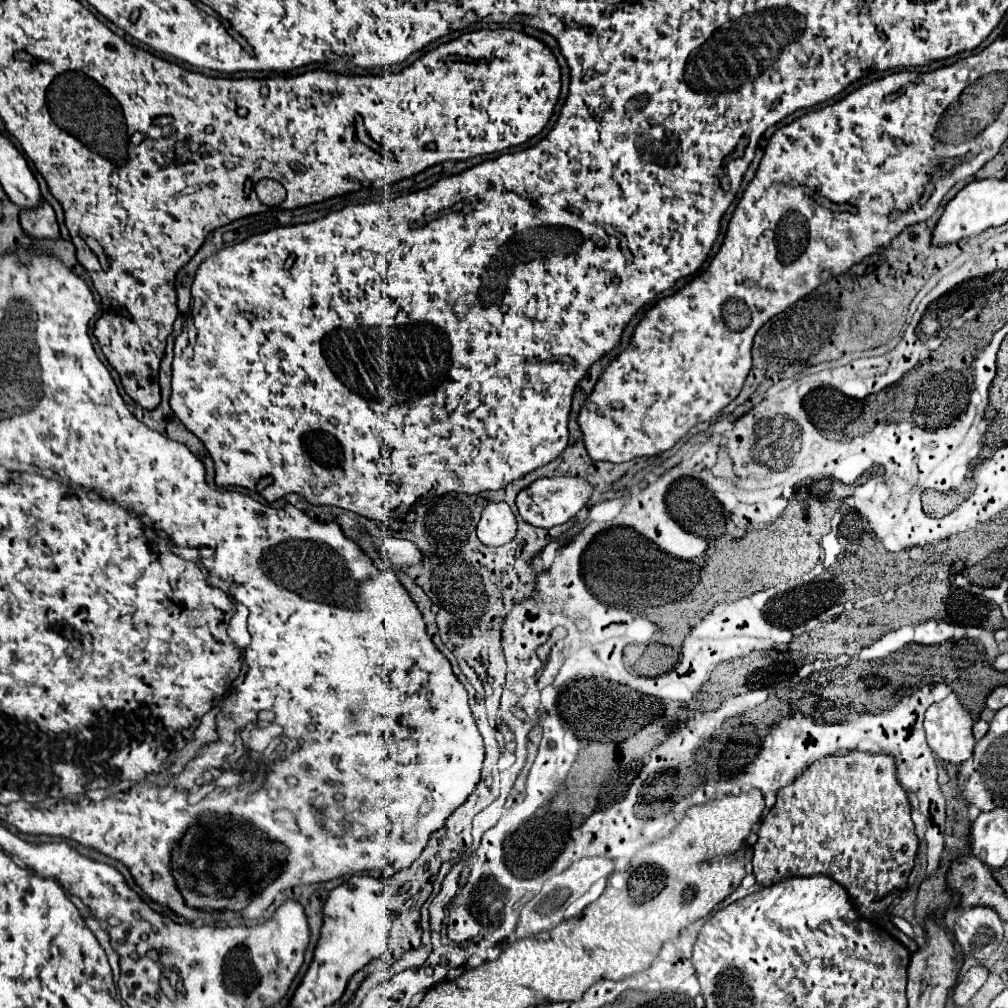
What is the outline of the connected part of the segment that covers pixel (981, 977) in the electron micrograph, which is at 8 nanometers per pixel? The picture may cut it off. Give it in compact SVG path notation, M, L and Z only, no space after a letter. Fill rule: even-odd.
M980 964L974 966L974 968L970 968L962 976L962 980L958 982L958 986L954 988L954 1002L956 1004L966 1004L984 986L986 978L988 978L988 968L980 966Z

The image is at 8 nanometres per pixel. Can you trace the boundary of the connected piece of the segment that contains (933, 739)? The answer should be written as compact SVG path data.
M950 694L942 702L932 704L926 710L924 730L932 752L950 764L960 764L972 756L972 716L962 708L956 694Z

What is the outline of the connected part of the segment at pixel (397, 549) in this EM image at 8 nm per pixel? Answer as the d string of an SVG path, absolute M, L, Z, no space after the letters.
M384 538L380 556L396 566L410 566L422 560L422 552L418 552L418 548L410 544L410 540L400 540L400 538Z

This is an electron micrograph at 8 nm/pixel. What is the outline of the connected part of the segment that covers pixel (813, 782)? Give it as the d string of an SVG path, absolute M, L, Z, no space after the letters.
M852 750L842 756L822 758L808 766L792 784L778 792L778 800L764 818L758 830L758 842L754 844L752 866L756 880L758 884L772 886L790 876L830 876L832 880L848 888L854 906L858 908L858 912L862 912L864 918L878 922L894 938L906 944L910 952L916 952L918 944L906 934L898 932L886 916L886 908L906 888L910 870L914 866L914 856L918 852L918 836L910 812L912 806L904 788L898 784L896 764L892 756Z

